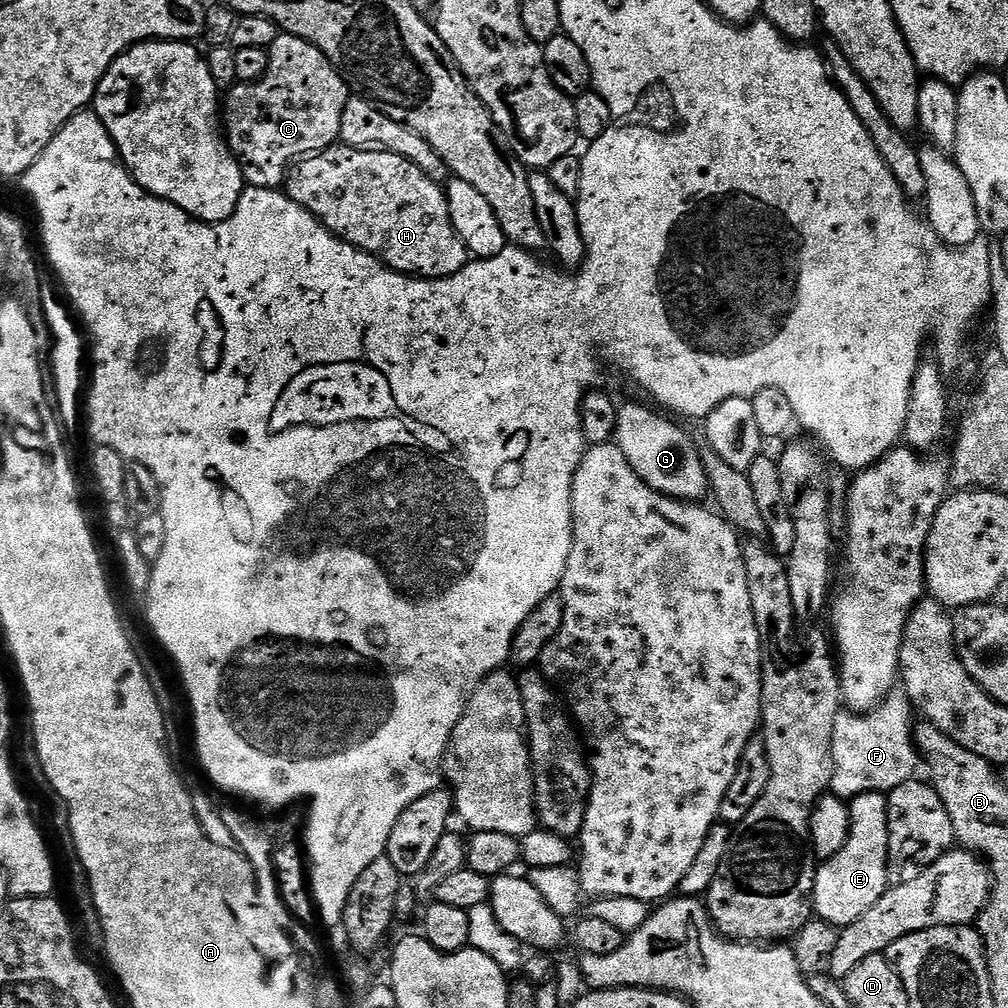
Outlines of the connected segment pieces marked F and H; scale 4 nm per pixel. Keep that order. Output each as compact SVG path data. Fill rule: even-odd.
M889 695L871 712L849 712L836 717L832 739L831 791L848 802L867 792L885 794L917 775L918 749L914 743L914 712L899 695Z
M337 142L324 152L309 154L299 162L293 163L286 177L286 194L298 206L305 208L311 216L315 216L330 231L336 233L341 240L345 240L346 243L353 244L355 248L360 248L364 252L368 252L371 256L375 256L377 260L382 261L383 264L387 264L388 267L393 268L396 272L403 272L407 275L426 280L441 280L447 276L458 274L458 270L462 270L470 262L469 250L452 225L445 189L433 182L417 164L393 152L385 152L378 148L351 148L349 144Z

